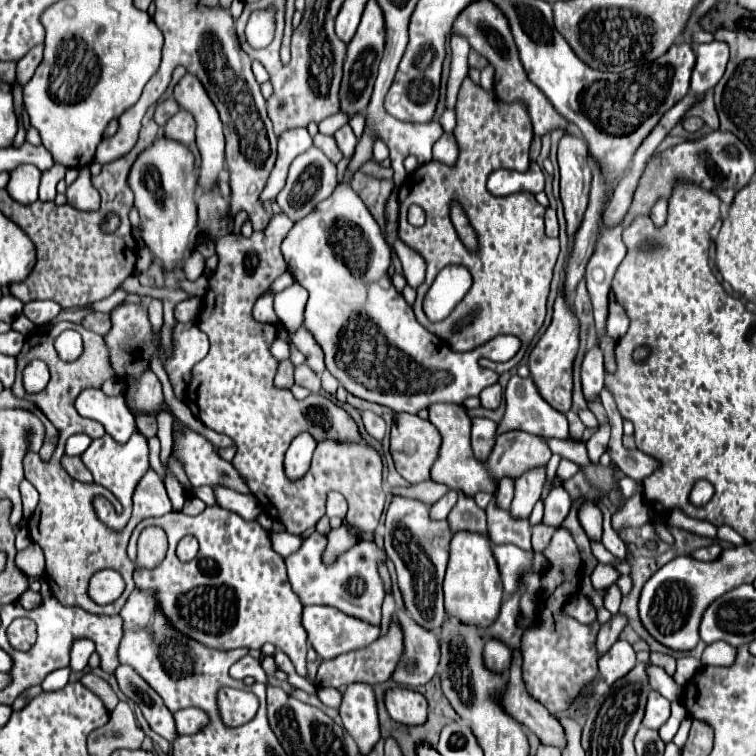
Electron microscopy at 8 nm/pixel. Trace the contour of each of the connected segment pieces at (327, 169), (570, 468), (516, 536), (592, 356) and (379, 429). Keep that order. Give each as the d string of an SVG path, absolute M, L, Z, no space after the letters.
M311 147L309 151L301 153L293 159L293 163L289 167L289 173L287 173L285 187L279 191L275 201L291 221L299 221L305 215L309 215L319 201L327 199L335 191L337 185L339 185L339 181L337 181L335 165L331 161L327 161L327 157L323 157L323 153L319 153L319 149Z
M562 459L557 469L557 476L562 482L567 481L579 471L579 466L568 459Z
M487 505L487 525L491 543L513 543L523 551L531 551L531 527L529 521L511 521L509 511L495 509L495 505Z
M593 347L587 351L581 363L582 391L586 401L591 401L599 396L604 387L605 366L603 351L599 347Z
M365 411L363 413L363 425L365 425L365 429L367 429L367 433L371 437L375 437L377 441L383 439L383 435L385 435L385 421L379 415L375 415L371 411Z

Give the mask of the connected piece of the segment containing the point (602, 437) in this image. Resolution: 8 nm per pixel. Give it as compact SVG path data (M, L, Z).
M609 423L600 424L597 433L593 433L587 441L587 455L591 463L597 463L599 457L607 451L607 433L610 433L610 430Z

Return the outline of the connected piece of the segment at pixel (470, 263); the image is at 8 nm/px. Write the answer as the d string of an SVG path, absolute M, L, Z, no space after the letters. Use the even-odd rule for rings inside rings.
M465 77L455 105L457 125L453 129L453 135L459 147L459 157L455 165L449 167L431 159L415 173L411 173L407 181L399 187L399 239L407 247L415 249L427 263L425 283L417 289L417 301L413 307L415 317L433 335L445 339L451 351L473 351L497 335L515 335L521 339L519 353L507 363L493 363L487 359L479 361L481 367L493 369L501 375L521 361L525 353L525 343L533 339L533 335L544 323L553 269L559 257L559 239L545 235L545 207L537 203L533 193L521 191L507 197L495 197L485 187L487 177L495 169L527 169L527 153L533 139L533 129L525 103L475 99L497 99L497 95L473 83L471 77ZM453 201L463 207L471 227L477 233L477 251L469 251L459 241L459 235L449 217ZM413 203L423 207L423 211L427 213L427 221L423 227L413 227L407 223L407 209ZM451 263L465 265L473 277L473 285L447 319L433 323L423 313L423 299L435 275L441 271L441 265ZM465 317L473 317L473 321L465 323Z

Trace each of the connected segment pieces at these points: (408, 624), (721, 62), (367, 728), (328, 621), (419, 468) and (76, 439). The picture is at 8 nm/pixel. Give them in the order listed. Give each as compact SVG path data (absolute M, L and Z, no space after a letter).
M397 611L395 617L399 619L405 635L405 651L399 661L399 669L393 675L393 681L403 687L425 685L437 673L441 657L437 635L415 625L415 621L411 621L405 611Z
M711 41L701 43L697 47L697 63L691 77L691 91L701 95L709 89L713 89L723 77L723 69L729 59L729 47L723 41Z
M349 685L343 693L339 715L343 719L345 731L355 739L359 753L369 755L379 741L377 705L371 685Z
M305 607L303 609L303 627L307 629L309 643L317 651L321 659L333 659L341 653L349 653L361 647L367 647L371 641L375 641L381 633L381 627L369 625L361 619L347 617L345 613L339 613L335 607Z
M409 413L395 415L393 429L391 429L391 457L393 457L395 469L405 481L409 483L427 481L429 469L435 463L437 453L439 453L439 431L435 429L435 425L431 425L431 421L425 421Z
M71 435L67 441L67 455L81 455L89 443L91 443L89 435Z

